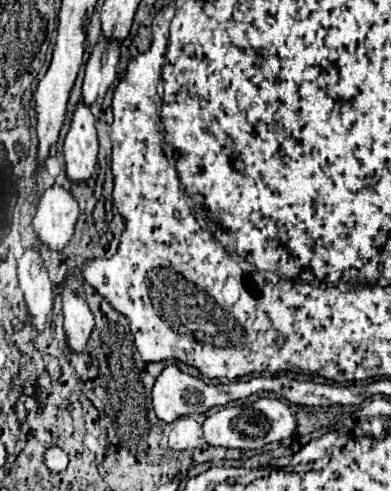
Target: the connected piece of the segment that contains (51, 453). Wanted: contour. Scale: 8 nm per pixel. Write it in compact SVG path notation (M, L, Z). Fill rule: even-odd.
M53 446L53 448L49 448L49 450L45 452L45 466L47 466L53 474L63 472L63 470L67 468L67 464L69 464L69 458L67 458L67 454L65 454L59 446Z

